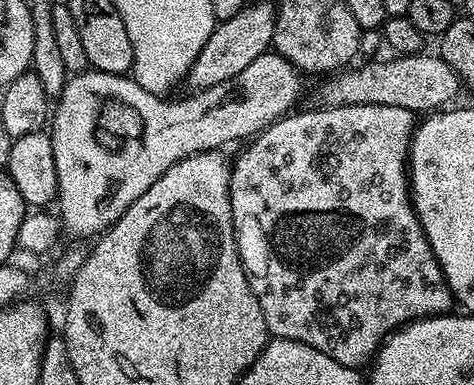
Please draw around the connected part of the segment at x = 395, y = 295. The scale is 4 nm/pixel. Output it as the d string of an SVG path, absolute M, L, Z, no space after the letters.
M359 104L339 108L316 108L302 114L290 112L262 130L244 147L238 158L234 157L229 171L229 199L233 213L233 231L237 237L237 251L245 269L251 292L263 308L263 320L270 335L275 338L299 340L311 344L319 352L327 352L331 360L354 368L365 368L372 363L382 342L399 326L415 322L418 318L433 318L436 314L448 314L454 309L455 299L449 290L441 265L431 252L431 244L417 219L413 196L409 192L409 145L415 129L414 111L395 108L391 104Z

